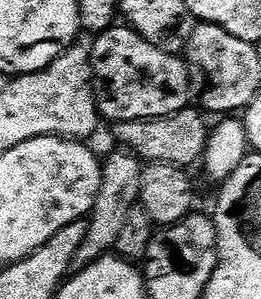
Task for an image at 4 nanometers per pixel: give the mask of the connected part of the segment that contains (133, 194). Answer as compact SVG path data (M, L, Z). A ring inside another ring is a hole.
M117 150L107 160L101 161L102 177L100 178L100 194L96 194L94 209L88 217L88 234L84 234L84 242L76 250L74 268L81 270L96 263L101 256L111 255L118 247L120 233L128 226L129 215L139 207L142 195L143 161L129 150Z

